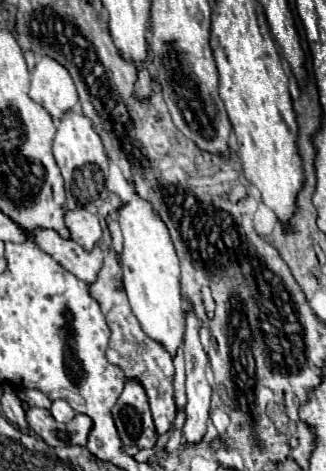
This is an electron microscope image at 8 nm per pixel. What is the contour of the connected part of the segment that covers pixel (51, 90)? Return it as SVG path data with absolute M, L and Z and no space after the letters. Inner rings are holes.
M40 57L30 79L30 99L40 103L52 119L62 119L78 107L78 93L72 79L54 59Z

